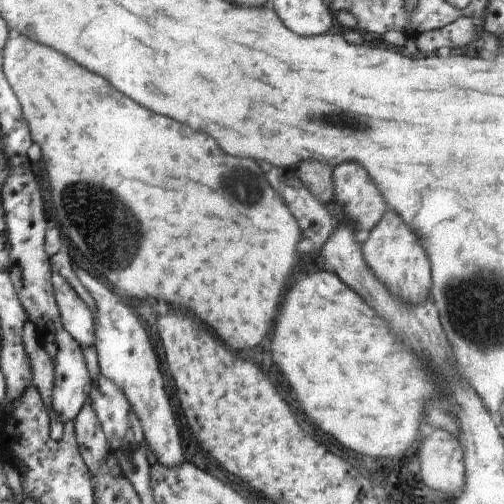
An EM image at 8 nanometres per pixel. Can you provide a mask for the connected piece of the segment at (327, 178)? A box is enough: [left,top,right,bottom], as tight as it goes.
[294,159,334,203]

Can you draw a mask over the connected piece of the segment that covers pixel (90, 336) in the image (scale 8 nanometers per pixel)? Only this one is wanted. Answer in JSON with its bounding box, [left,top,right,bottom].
[51,271,94,350]

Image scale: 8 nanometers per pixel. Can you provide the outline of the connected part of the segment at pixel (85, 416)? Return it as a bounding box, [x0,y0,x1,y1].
[72,399,110,477]

